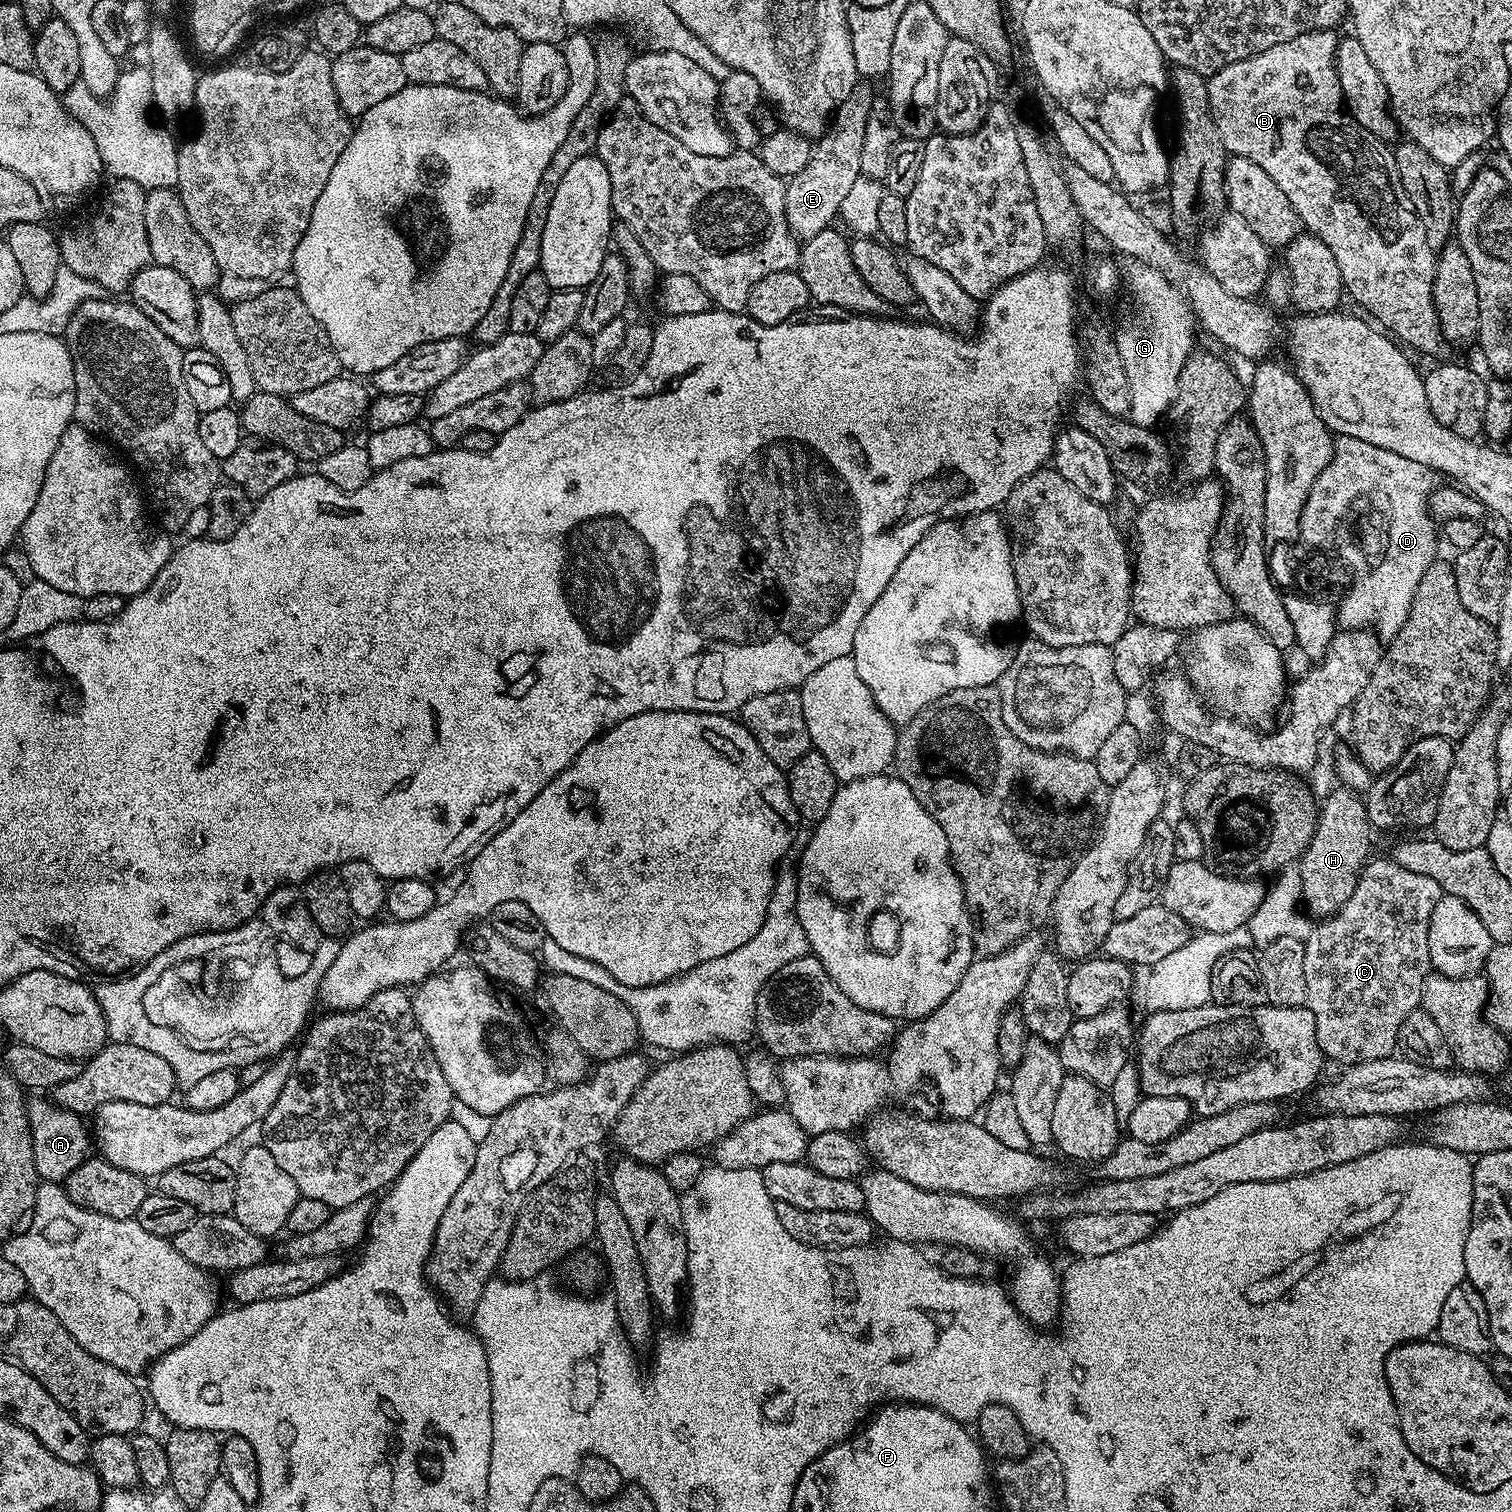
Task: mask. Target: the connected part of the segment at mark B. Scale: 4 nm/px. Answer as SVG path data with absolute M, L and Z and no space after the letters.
M1316 28L1312 32L1298 34L1298 38L1290 38L1290 42L1278 42L1278 46L1270 46L1270 50L1262 50L1262 54L1254 54L1242 62L1234 62L1230 66L1218 70L1213 76L1207 77L1208 105L1212 111L1212 121L1218 130L1218 138L1222 138L1224 149L1233 156L1250 158L1250 162L1262 166L1262 170L1266 170L1266 174L1270 174L1270 178L1274 178L1274 182L1278 182L1278 190L1282 190L1282 194L1286 194L1286 198L1290 198L1290 206L1294 206L1301 225L1311 235L1322 238L1322 242L1326 242L1326 246L1330 246L1330 251L1334 253L1334 262L1338 262L1338 270L1342 270L1345 293L1349 297L1353 296L1369 312L1369 314L1367 313L1369 317L1377 316L1381 320L1379 323L1401 345L1407 346L1409 349L1417 348L1420 352L1436 352L1439 350L1440 344L1442 345L1438 314L1434 310L1432 301L1432 283L1436 277L1437 253L1434 248L1432 252L1431 246L1428 245L1431 244L1430 238L1425 234L1422 222L1418 218L1410 198L1406 198L1406 190L1402 190L1402 182L1398 178L1398 166L1392 157L1393 149L1385 141L1370 134L1370 130L1366 130L1358 122L1354 122L1354 118L1344 106L1342 86L1338 82L1336 73L1337 39L1337 33L1333 29Z

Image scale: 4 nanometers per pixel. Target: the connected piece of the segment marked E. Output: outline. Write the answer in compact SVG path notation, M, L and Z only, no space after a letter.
M868 82L857 83L854 91L848 95L846 102L828 121L823 136L812 144L810 162L798 174L787 181L786 222L792 235L803 242L814 238L823 228L833 223L832 219L845 207L845 202L854 182L860 178L862 170L862 138L866 138L866 118L874 103L872 88Z

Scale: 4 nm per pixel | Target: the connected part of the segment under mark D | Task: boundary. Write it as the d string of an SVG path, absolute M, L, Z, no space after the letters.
M1335 437L1330 462L1322 474L1318 474L1306 498L1298 536L1308 544L1333 544L1337 558L1352 571L1348 593L1338 600L1338 624L1341 629L1373 630L1381 638L1391 638L1402 630L1414 602L1414 590L1418 590L1418 582L1422 582L1422 574L1426 574L1426 570L1438 559L1438 524L1428 512L1428 496L1437 486L1437 473L1422 466L1422 462L1410 462L1410 458L1394 454L1394 450L1382 450L1358 438Z

